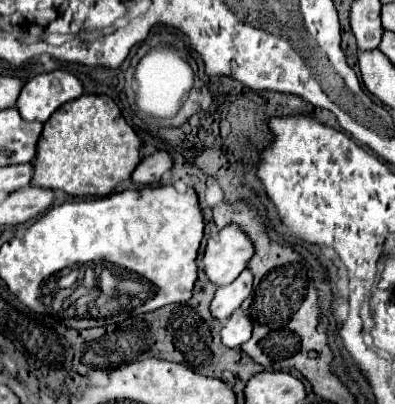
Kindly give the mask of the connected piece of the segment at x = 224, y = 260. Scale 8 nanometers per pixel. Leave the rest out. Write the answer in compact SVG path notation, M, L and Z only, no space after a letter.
M228 225L220 229L218 239L208 239L204 249L204 273L216 285L230 285L248 265L248 257L252 257L252 243L236 225Z

